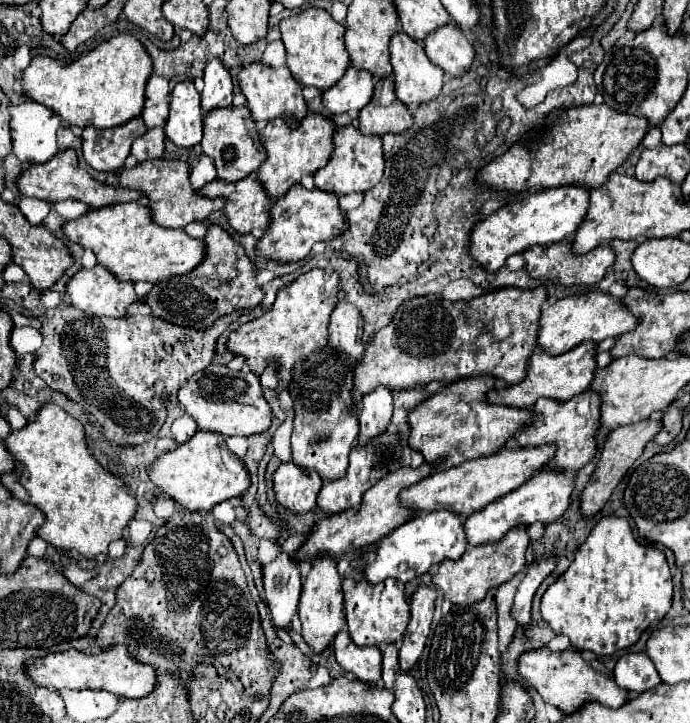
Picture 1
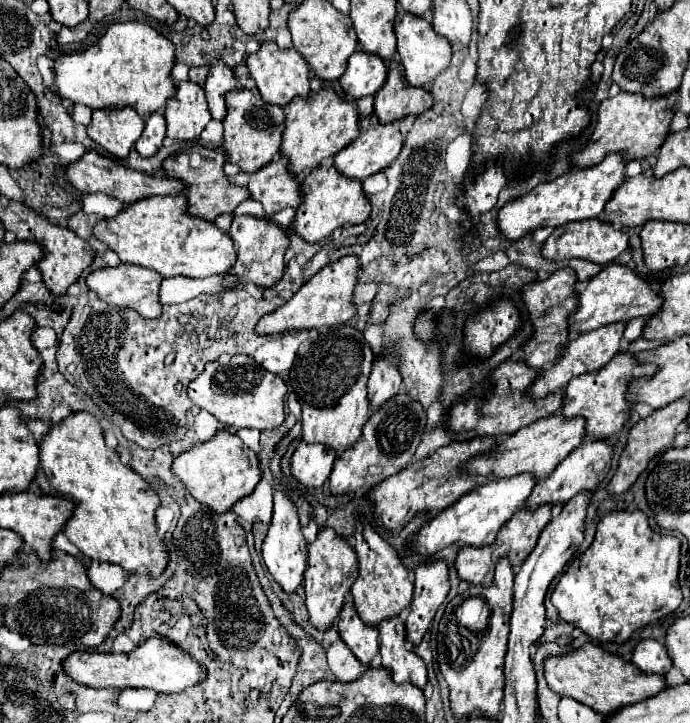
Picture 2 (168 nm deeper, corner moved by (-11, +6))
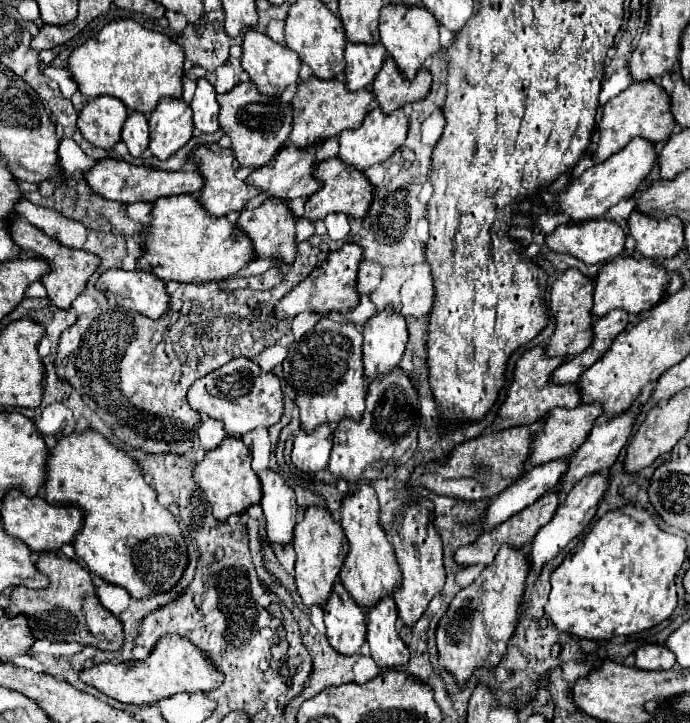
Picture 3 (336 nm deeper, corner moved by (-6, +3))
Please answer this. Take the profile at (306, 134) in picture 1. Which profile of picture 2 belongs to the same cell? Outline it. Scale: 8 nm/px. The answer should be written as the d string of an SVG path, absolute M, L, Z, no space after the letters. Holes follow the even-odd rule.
M332 89L310 91L308 97L294 97L286 111L286 129L280 149L280 153L290 159L290 171L300 173L304 169L314 169L326 157L344 149L358 137L358 121L356 101L348 101Z

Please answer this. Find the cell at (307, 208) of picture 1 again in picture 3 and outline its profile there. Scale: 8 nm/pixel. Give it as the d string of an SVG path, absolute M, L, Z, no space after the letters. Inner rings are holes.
M331 158L331 160L319 162L313 176L317 182L321 182L321 188L309 196L303 218L317 222L317 220L323 220L327 214L339 214L339 212L347 216L363 218L369 212L369 206L373 200L373 186L367 182L365 174L355 172L355 168L347 168L339 158Z

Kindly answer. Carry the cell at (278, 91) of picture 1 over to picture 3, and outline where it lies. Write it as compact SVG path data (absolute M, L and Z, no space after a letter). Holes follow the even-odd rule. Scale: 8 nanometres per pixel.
M249 30L243 38L241 66L251 76L251 80L257 84L259 92L263 92L265 96L281 96L287 90L287 86L297 84L301 60L293 50L289 50L283 44L273 42L267 34L261 34L257 30Z

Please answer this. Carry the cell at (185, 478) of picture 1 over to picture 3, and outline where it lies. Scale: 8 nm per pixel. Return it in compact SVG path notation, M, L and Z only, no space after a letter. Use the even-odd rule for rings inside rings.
M227 438L219 448L209 450L193 468L193 482L205 492L217 520L227 520L229 514L241 514L261 500L261 484L257 474L251 470L251 452L241 438Z

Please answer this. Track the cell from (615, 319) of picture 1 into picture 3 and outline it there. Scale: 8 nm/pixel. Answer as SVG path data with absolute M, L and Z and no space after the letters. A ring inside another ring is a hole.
M615 258L611 262L607 262L597 278L595 278L595 296L593 296L593 308L591 308L591 316L603 318L607 312L611 310L625 310L627 314L641 314L645 310L651 310L655 304L659 304L665 296L667 290L667 272L663 270L663 266L655 266L653 260L649 258Z

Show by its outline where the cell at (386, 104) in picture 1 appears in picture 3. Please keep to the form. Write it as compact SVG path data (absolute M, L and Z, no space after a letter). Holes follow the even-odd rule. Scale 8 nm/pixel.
M391 56L385 58L381 72L373 82L373 96L385 114L403 108L405 104L413 104L417 100L427 98L429 90L431 90L431 74L425 68L421 68L421 72L417 72L415 80L411 82L399 72Z

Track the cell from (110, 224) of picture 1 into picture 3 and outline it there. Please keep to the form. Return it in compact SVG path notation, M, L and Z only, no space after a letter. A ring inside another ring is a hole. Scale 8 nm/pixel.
M189 194L159 198L151 210L151 222L145 226L143 254L137 260L137 270L151 272L163 282L211 282L235 274L253 260L253 248L247 236L231 240L235 226L227 218L215 218Z

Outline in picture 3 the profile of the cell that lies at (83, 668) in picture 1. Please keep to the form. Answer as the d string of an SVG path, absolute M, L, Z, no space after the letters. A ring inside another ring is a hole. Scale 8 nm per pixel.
M175 634L159 638L145 660L95 664L91 668L79 670L79 678L81 682L101 690L103 694L123 704L151 704L179 692L207 692L219 688L223 682L223 674L187 638Z

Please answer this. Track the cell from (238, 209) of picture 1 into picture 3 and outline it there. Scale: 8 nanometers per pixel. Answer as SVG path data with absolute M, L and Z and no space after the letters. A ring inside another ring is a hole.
M285 146L279 150L279 154L265 166L257 168L247 176L247 184L259 188L267 194L267 198L279 198L279 200L293 200L301 196L311 196L319 190L319 182L313 178L313 156L315 148L299 150L295 146Z

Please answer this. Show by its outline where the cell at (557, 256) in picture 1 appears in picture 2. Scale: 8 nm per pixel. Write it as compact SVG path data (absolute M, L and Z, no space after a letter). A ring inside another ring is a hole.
M588 219L588 221L576 221L576 223L556 227L554 233L546 239L546 243L542 247L542 255L546 259L554 259L554 261L578 257L578 259L586 259L586 261L592 261L598 265L608 265L608 263L616 261L616 257L626 249L628 249L628 233L626 231L614 229L612 223L608 223L608 221Z

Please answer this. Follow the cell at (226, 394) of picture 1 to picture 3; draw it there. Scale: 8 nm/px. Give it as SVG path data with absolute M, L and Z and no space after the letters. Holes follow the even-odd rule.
M235 358L223 368L209 372L209 376L201 376L199 380L195 380L187 392L187 400L199 414L221 420L225 424L227 436L243 436L259 426L271 428L283 414L279 378L271 372L263 372L249 358Z

